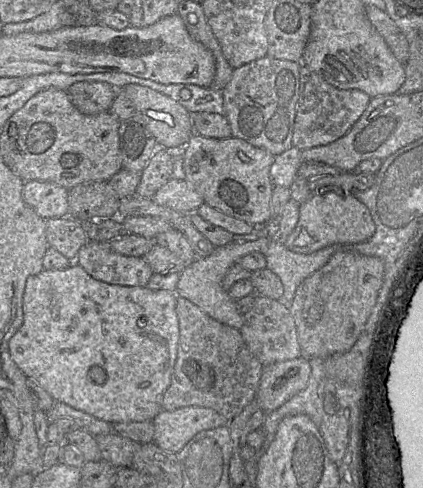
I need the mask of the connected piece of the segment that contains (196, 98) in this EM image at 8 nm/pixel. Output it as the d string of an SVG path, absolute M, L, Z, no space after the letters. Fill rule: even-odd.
M141 78L142 86L160 92L183 106L191 114L217 113L225 116L222 90L200 87L194 84L161 84Z

